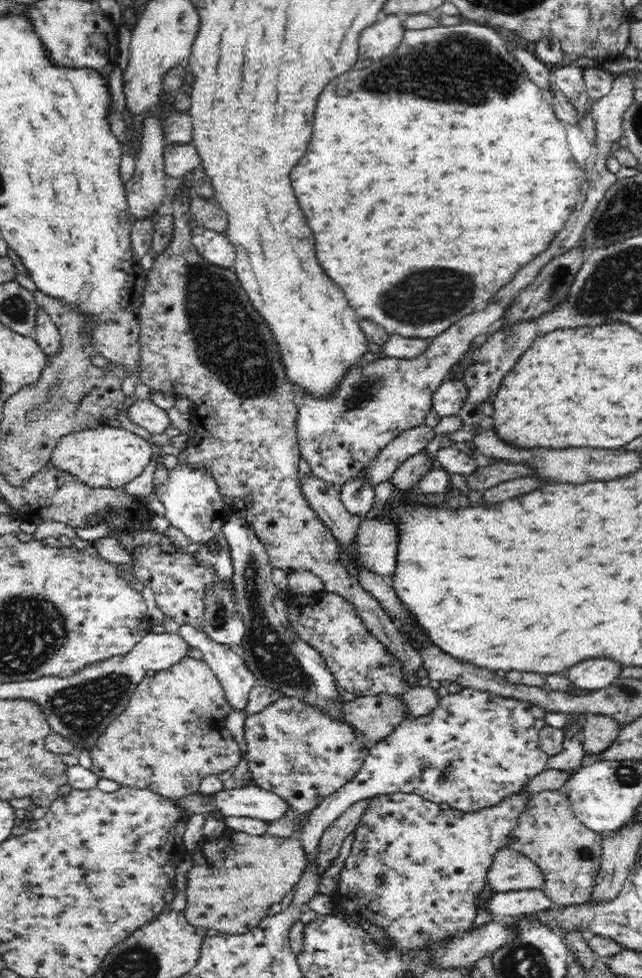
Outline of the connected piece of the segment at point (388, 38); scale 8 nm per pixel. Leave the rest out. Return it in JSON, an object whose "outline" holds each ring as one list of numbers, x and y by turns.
{"outline":[[397,14,382,15,378,21,361,32,359,56,384,58,402,42,405,28]]}

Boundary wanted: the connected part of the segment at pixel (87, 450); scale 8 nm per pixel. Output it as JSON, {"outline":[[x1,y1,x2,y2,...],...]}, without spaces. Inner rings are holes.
{"outline":[[106,424,62,436,51,453,49,466,90,488,121,488,144,472,144,468,152,463,152,454,153,447,144,438,122,427]]}

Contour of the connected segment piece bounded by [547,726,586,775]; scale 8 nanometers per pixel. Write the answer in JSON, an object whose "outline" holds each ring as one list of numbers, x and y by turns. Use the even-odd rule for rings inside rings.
{"outline":[[568,726,564,729,563,749,554,756,547,758,548,768,562,773,577,772,582,767,582,757,586,754,581,743,580,730,576,726]]}

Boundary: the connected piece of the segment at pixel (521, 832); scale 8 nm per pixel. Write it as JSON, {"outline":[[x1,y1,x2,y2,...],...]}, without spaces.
{"outline":[[543,790,532,794,505,844,535,862,545,873,543,888,556,906,584,904,600,872,603,837,578,820,567,794]]}

